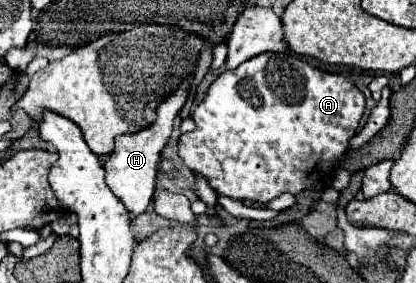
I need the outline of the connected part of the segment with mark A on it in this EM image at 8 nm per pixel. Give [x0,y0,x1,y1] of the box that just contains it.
[178,52,364,208]

